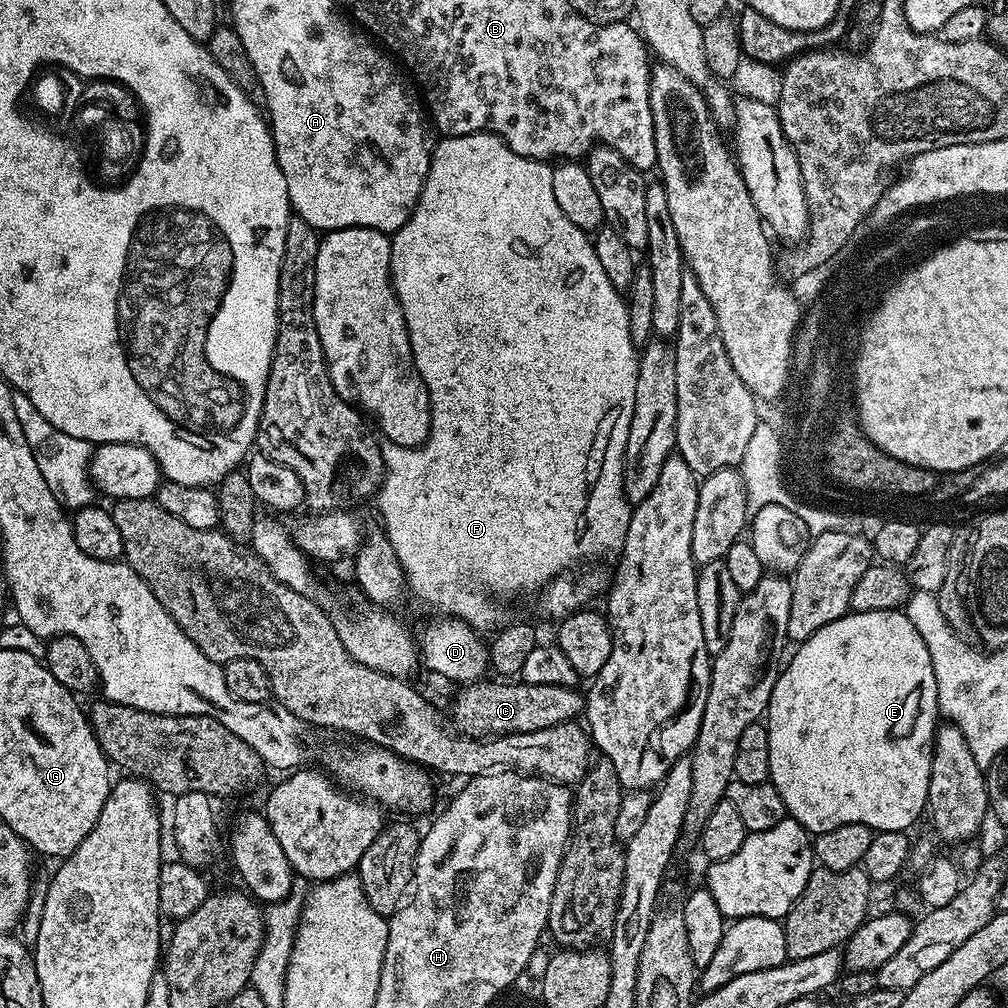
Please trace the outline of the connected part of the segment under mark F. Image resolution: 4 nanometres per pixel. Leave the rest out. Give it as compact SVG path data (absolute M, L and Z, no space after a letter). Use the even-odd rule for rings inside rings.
M471 132L471 133L470 133L470 134L466 134L466 135L465 135L465 136L445 136L445 137L443 137L443 138L440 138L440 139L437 139L437 140L436 140L436 141L435 141L435 144L434 144L434 147L433 147L433 150L432 150L432 161L431 161L431 162L430 162L430 170L429 170L429 171L428 171L428 173L427 173L427 174L426 174L426 182L425 182L425 183L424 183L424 185L423 185L423 186L422 186L422 194L421 194L421 195L420 195L420 197L419 197L419 198L418 198L418 202L417 202L417 203L416 203L416 205L415 205L415 206L414 206L414 210L413 210L413 211L412 211L412 216L411 216L411 217L410 217L410 219L409 219L409 220L407 220L407 222L406 222L406 223L405 223L405 224L404 224L404 225L402 225L402 226L401 226L401 228L399 228L399 229L398 229L398 230L397 230L397 231L396 231L396 232L395 232L395 234L394 234L394 235L393 235L393 236L392 236L392 237L391 237L391 242L392 242L392 257L391 257L391 258L390 258L390 268L391 268L391 270L392 270L392 289L393 289L393 290L394 290L394 291L395 291L395 292L396 292L396 297L397 297L397 298L398 298L398 302L399 302L399 303L400 303L400 305L401 305L401 306L402 306L402 314L403 314L403 315L404 315L404 317L405 317L405 318L406 318L406 330L407 330L407 331L408 331L408 337L409 337L409 338L410 338L410 346L411 346L411 347L412 347L412 357L413 357L413 358L414 358L414 362L415 362L415 363L416 363L416 369L417 369L417 370L418 370L418 374L419 374L419 375L420 375L420 377L421 377L421 378L422 378L422 382L423 382L423 383L424 383L424 385L425 385L425 386L426 386L426 390L427 390L427 391L428 391L428 397L429 397L429 398L430 398L430 434L429 434L429 435L428 435L428 437L427 437L427 438L426 438L426 442L425 442L425 443L424 443L424 444L423 444L423 446L422 446L422 447L420 447L420 448L403 448L403 447L402 447L402 446L398 446L398 445L397 445L397 444L390 444L390 443L385 443L385 444L384 444L384 445L383 445L383 447L381 447L381 450L380 450L380 453L381 453L381 454L382 454L382 458L383 458L383 459L384 459L384 479L383 479L383 480L381 480L381 482L380 482L380 487L379 487L379 489L378 489L378 491L377 491L377 492L376 492L376 493L375 493L375 496L374 496L374 501L375 501L375 500L376 500L376 504L377 504L377 506L378 506L378 507L380 507L380 513L378 513L378 516L379 516L379 519L380 519L380 520L381 520L381 521L382 521L382 523L383 523L383 525L384 525L384 532L385 532L385 534L387 534L387 535L388 535L388 537L389 537L389 538L390 538L390 542L391 542L391 543L392 543L392 545L393 545L393 546L394 546L394 554L398 554L398 562L399 562L399 563L400 563L400 566L401 566L401 568L402 568L402 570L403 570L403 571L404 571L404 579L405 579L405 581L406 581L406 588L407 588L407 591L408 591L408 592L409 592L409 593L411 593L411 595L412 595L412 592L413 592L413 594L414 594L414 595L416 595L416 596L417 596L417 598L418 598L418 599L420 599L420 600L425 600L425 602L426 602L426 603L428 603L428 604L429 604L429 606L430 606L430 607L432 607L432 608L437 608L437 610L438 610L438 611L437 611L437 613L440 613L440 614L447 614L447 615L450 615L450 616L455 616L455 617L456 617L456 619L458 619L458 620L465 620L465 621L466 621L466 623L468 623L468 624L469 624L469 626L470 626L470 627L471 627L471 628L475 628L475 629L477 629L477 630L485 630L485 629L484 629L484 628L492 628L492 627L493 627L493 628L492 628L492 629L495 629L495 628L496 628L496 627L497 627L497 624L496 624L496 619L498 619L498 618L499 618L499 616L500 616L500 612L499 612L499 610L498 610L498 609L496 609L496 604L495 604L495 602L494 602L494 601L492 601L492 600L488 600L488 596L520 596L520 595L522 595L522 594L523 594L523 592L533 592L533 594L536 594L536 593L539 593L539 592L540 592L540 591L541 591L541 589L543 589L543 587L544 587L544 585L546 585L546 584L551 584L551 582L552 582L552 579L554 579L554 577L556 577L556 576L558 576L558 575L561 575L561 574L564 574L564 573L567 573L567 572L568 572L568 571L569 571L569 570L572 570L572 569L575 569L575 568L576 568L576 567L577 567L577 566L580 566L580 565L576 565L576 566L575 566L575 564L580 564L580 563L582 563L582 562L583 562L583 560L588 560L588 559L590 559L590 558L591 558L591 556L600 556L600 555L602 555L602 554L603 554L603 552L608 552L608 551L610 551L610 550L611 550L611 548L613 548L613 550L616 550L616 549L619 549L619 548L620 548L620 547L621 547L621 545L623 545L623 542L624 542L624 539L625 539L625 538L626 538L626 530L627 530L627 529L628 529L628 527L629 527L629 526L630 526L630 518L631 518L631 517L632 517L632 510L633 510L633 505L631 505L631 504L629 504L629 503L628 503L628 500L627 500L627 498L625 498L625 496L624 496L624 451L625 451L625 450L626 450L626 442L627 442L627 441L628 441L628 435L629 435L629 434L630 434L630 418L631 418L631 417L632 417L632 415L633 415L633 414L634 414L634 390L635 390L635 389L636 389L636 383L637 383L637 382L638 382L638 366L639 366L639 365L640 365L640 358L639 358L639 355L638 355L638 345L637 345L637 344L635 344L635 343L634 343L634 342L633 342L633 341L632 341L632 339L631 339L631 338L630 338L630 318L629 318L629 317L628 317L628 305L627 305L627 303L626 303L626 300L625 300L625 297L624 297L624 296L623 296L623 295L622 295L622 292L621 292L621 289L619 289L619 288L615 288L615 287L614 287L614 285L613 285L613 284L612 284L612 283L611 283L611 282L610 282L610 278L606 278L606 274L605 274L605 273L604 273L604 271L603 271L603 270L602 270L602 265L600 265L600 264L599 264L599 262L598 262L598 254L594 254L594 246L593 246L593 245L592 245L592 241L591 241L591 239L590 239L590 236L589 236L589 233L586 233L586 232L583 232L583 231L582 231L582 230L578 230L578 226L574 226L574 222L570 222L570 218L566 218L566 214L562 214L562 210L561 210L561 209L560 209L560 207L558 207L558 201L556 201L556 200L555 200L555 199L554 199L554 178L553 178L553 177L552 177L552 170L553 170L553 165L552 165L552 164L551 164L551 163L548 163L548 162L545 162L545 161L543 161L543 160L531 160L531 159L530 159L530 158L526 158L526 157L525 157L525 156L523 156L523 155L522 155L522 154L514 154L514 150L510 150L510 146L509 146L509 145L508 145L508 143L507 143L507 142L506 142L506 141L504 141L504 139L502 139L502 137L501 137L501 136L498 136L498 135L496 135L496 133L494 133L494 132Z

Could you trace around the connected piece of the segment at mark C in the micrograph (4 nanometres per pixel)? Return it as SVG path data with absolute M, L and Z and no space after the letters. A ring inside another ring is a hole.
M485 678L474 684L465 684L459 689L452 704L450 724L455 731L477 738L509 736L534 730L546 730L550 726L567 724L583 713L586 700L576 688L566 686L534 686L523 682L497 682Z

